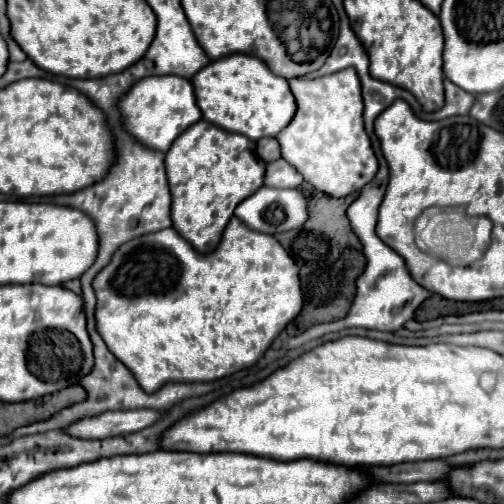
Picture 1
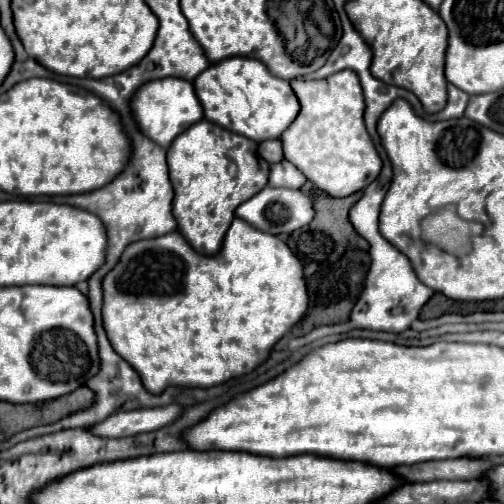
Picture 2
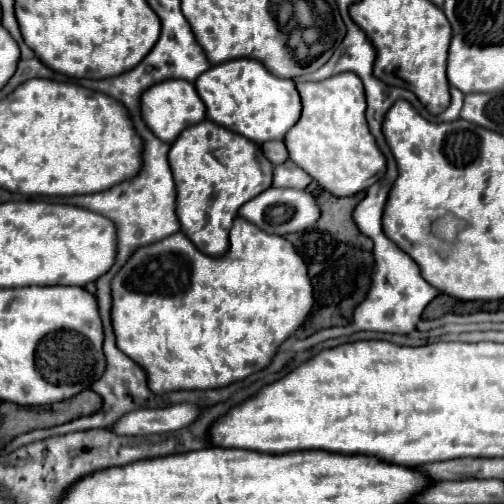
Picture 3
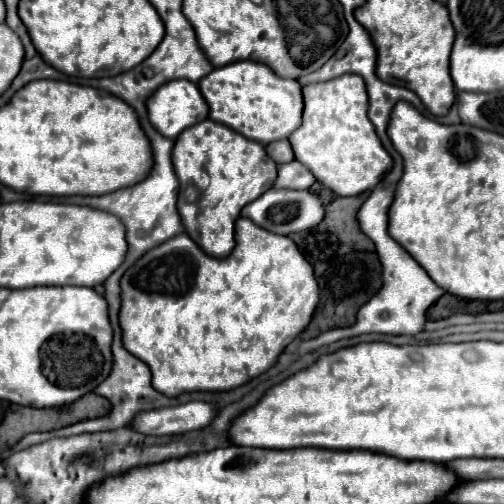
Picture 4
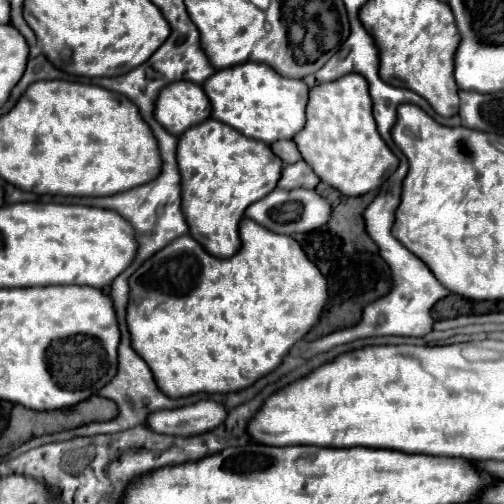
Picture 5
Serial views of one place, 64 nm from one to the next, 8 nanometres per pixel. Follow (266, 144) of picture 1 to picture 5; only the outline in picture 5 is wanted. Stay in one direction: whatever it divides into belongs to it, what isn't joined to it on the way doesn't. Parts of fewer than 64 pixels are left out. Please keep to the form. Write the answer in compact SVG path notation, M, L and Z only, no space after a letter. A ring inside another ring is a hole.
M278 140L276 144L272 144L272 150L284 164L294 164L294 162L302 160L294 140Z

